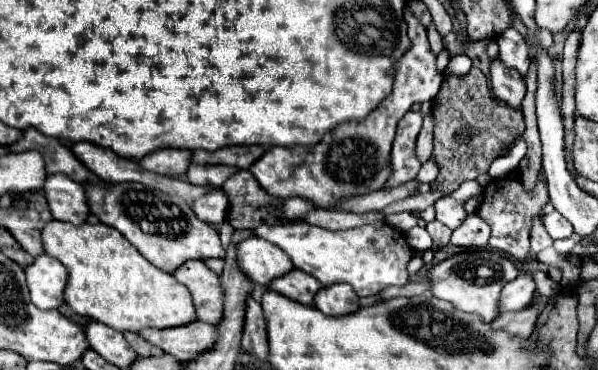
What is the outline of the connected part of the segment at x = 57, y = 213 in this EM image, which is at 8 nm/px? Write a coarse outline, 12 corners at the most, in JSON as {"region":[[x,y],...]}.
{"region":[[63,173],[43,191],[55,219],[83,225],[89,203],[81,183]]}

